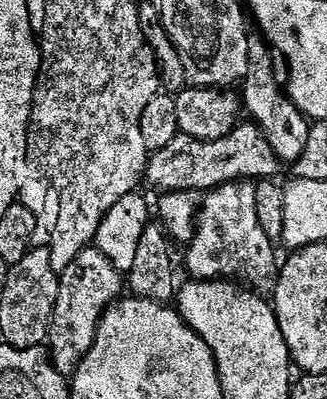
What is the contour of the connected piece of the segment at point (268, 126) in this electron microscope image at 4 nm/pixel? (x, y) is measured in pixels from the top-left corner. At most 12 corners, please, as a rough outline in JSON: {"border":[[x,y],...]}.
{"border":[[251,35],[244,109],[276,159],[297,162],[311,124],[275,76],[275,56]]}

